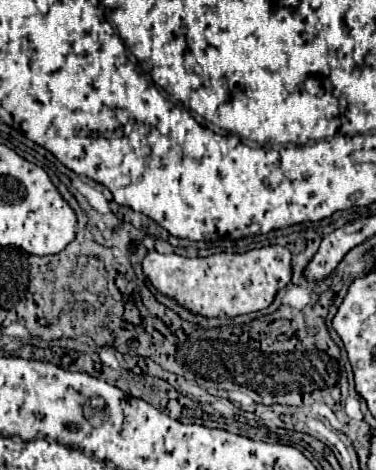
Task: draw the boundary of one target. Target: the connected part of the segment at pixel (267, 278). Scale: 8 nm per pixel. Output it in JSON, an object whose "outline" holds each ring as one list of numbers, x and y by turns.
{"outline":[[279,244,253,248,243,254,221,252,205,258,159,254,151,250,143,260,143,272,157,290,173,296,193,314,211,318,219,316,223,310,227,316,239,316,267,308,275,294,291,282,291,254]]}

